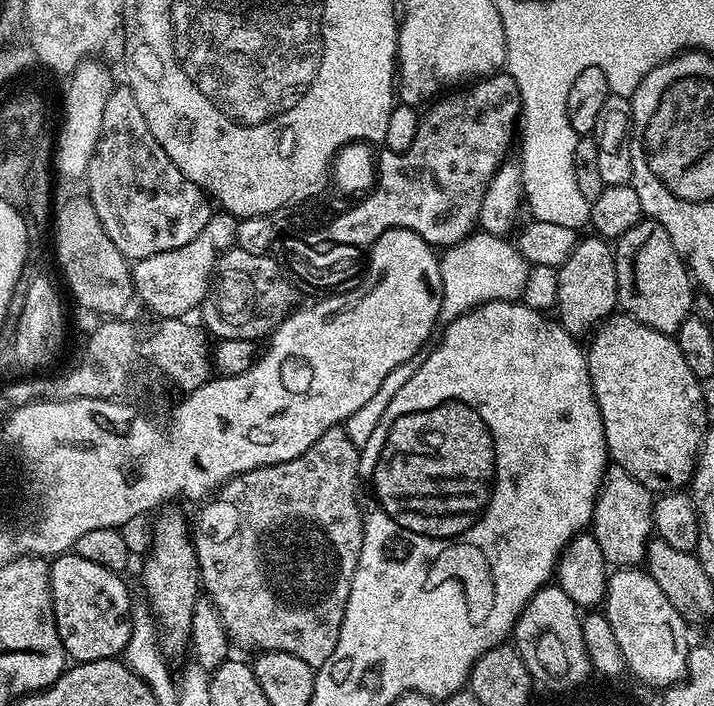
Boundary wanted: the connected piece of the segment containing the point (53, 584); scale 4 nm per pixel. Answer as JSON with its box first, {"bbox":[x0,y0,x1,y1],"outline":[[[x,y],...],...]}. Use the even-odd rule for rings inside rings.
{"bbox":[48,550,134,664],"outline":[[[75,550],[55,557],[49,563],[48,577],[54,622],[65,653],[81,664],[119,657],[132,637],[134,619],[132,596],[123,580],[125,577],[82,558]]]}

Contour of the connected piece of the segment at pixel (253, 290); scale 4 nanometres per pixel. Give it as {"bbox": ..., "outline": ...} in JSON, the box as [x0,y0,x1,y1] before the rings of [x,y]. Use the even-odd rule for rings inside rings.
{"bbox":[200,246,297,342],"outline":[[[233,246],[216,260],[213,279],[200,307],[201,323],[205,331],[219,341],[242,338],[258,342],[270,336],[297,305],[296,295],[295,287],[284,276],[273,255],[249,254]]]}

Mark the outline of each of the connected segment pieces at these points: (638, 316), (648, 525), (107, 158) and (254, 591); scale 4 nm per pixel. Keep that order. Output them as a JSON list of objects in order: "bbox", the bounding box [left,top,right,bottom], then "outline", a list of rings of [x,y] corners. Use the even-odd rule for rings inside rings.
[{"bbox":[614,218,694,334],"outline":[[[647,218],[640,220],[638,226],[634,226],[630,230],[626,230],[626,234],[622,234],[620,239],[615,241],[614,255],[616,258],[616,299],[619,307],[623,309],[627,315],[633,316],[638,322],[642,322],[646,326],[650,326],[659,332],[667,332],[675,334],[682,326],[682,322],[686,322],[686,318],[692,315],[692,297],[694,295],[694,281],[688,271],[688,265],[685,257],[678,254],[678,250],[674,250],[674,242],[670,242],[670,234],[666,234],[666,230],[656,220],[649,220]]]},{"bbox":[590,466,653,568],"outline":[[[615,466],[604,473],[604,486],[596,499],[590,531],[602,546],[602,554],[610,566],[630,568],[639,565],[648,555],[648,542],[653,539],[653,493],[626,470]]]},{"bbox":[86,86,214,262],"outline":[[[127,86],[113,87],[110,98],[106,98],[106,110],[102,110],[102,134],[90,158],[86,183],[87,195],[94,210],[98,210],[98,218],[106,234],[110,234],[110,242],[114,242],[120,253],[132,262],[146,258],[150,254],[178,250],[178,246],[194,242],[202,226],[210,222],[214,211],[205,192],[194,182],[190,182],[190,178],[186,178],[186,174],[182,174],[182,170],[178,170],[174,162],[170,162],[170,154],[166,154],[158,138],[150,134],[150,126],[146,126],[146,114],[142,114],[142,109],[138,107],[138,98],[134,98],[134,90]]]},{"bbox":[194,426,364,670],"outline":[[[337,426],[290,462],[255,468],[227,480],[203,505],[200,521],[194,524],[202,588],[221,612],[235,647],[256,648],[257,653],[289,652],[314,670],[334,654],[364,537],[362,507],[356,501],[359,480],[360,448]]]}]

